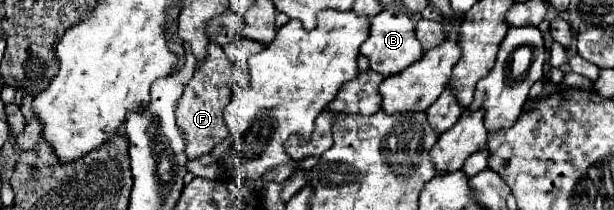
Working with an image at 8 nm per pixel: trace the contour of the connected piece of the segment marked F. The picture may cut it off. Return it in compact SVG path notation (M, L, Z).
M209 42L207 60L203 62L201 70L195 72L191 82L185 86L185 92L177 104L177 124L183 130L183 134L187 136L185 138L187 160L195 160L203 154L209 154L227 136L223 112L231 98L231 86L235 82L235 74L237 74L237 64L233 64L227 58L227 54L223 52L223 48L219 44Z

